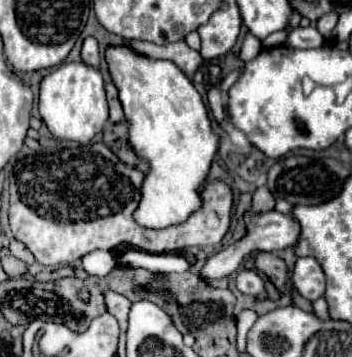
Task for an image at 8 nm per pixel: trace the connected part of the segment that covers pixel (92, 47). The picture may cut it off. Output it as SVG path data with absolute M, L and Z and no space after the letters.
M86 37L84 45L82 45L82 61L86 65L98 67L100 65L100 53L98 53L98 43L94 37Z

